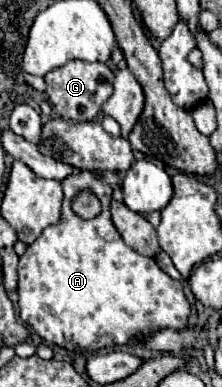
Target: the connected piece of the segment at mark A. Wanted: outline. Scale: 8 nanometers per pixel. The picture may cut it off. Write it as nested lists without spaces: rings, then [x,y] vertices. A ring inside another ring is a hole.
[[[102,170],[102,178],[96,176],[96,172],[76,172],[62,180],[64,200],[62,200],[62,216],[60,222],[54,226],[48,226],[20,256],[18,266],[18,306],[20,306],[20,318],[24,324],[32,326],[36,334],[42,336],[46,344],[58,344],[66,350],[90,350],[96,352],[100,348],[118,346],[118,344],[136,344],[132,338],[136,334],[150,334],[160,328],[186,328],[188,316],[190,316],[190,304],[184,296],[182,282],[170,278],[154,258],[142,256],[136,250],[128,248],[118,234],[118,230],[112,224],[110,218],[110,202],[112,192],[116,188],[116,182],[122,182],[118,172]],[[80,190],[92,190],[104,210],[100,216],[92,220],[78,218],[72,208],[72,196]]]

